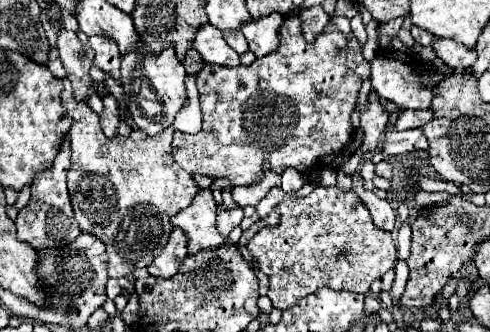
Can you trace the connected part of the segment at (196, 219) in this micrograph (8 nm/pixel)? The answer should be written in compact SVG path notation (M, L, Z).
M199 189L193 203L185 207L185 211L179 211L169 221L171 225L177 225L187 235L187 247L189 255L195 255L201 249L219 247L221 243L227 243L229 239L219 235L215 229L215 211L217 205L213 201L213 195L209 189Z

